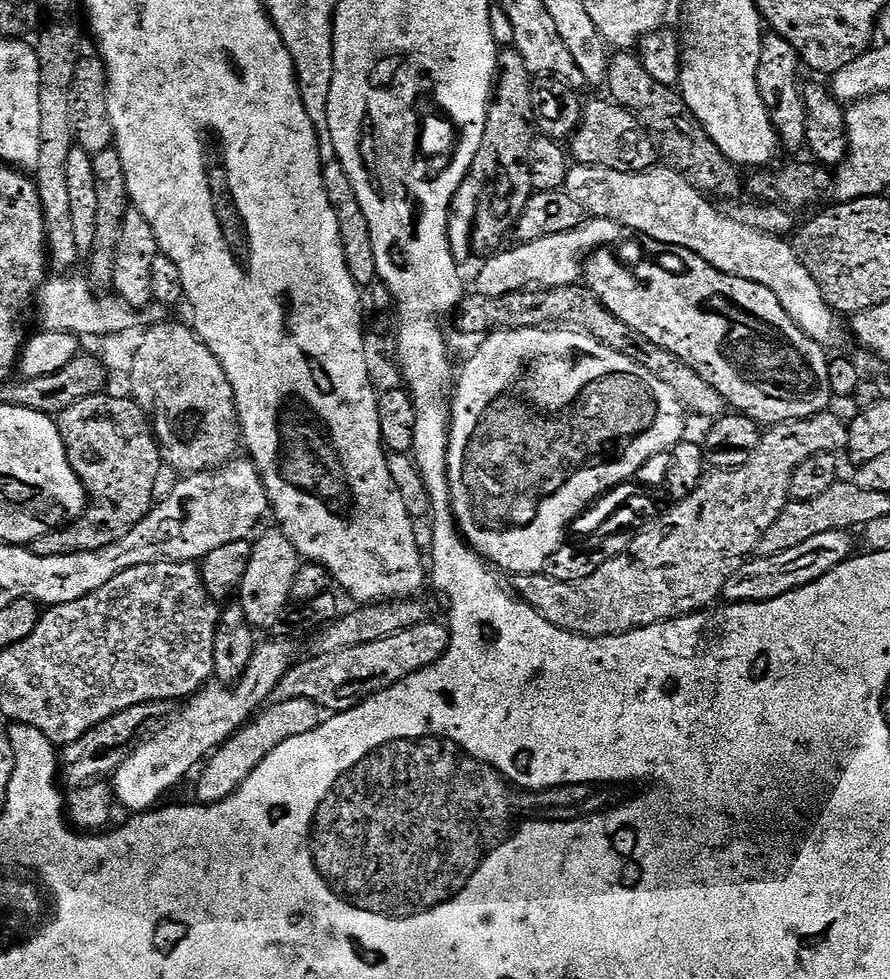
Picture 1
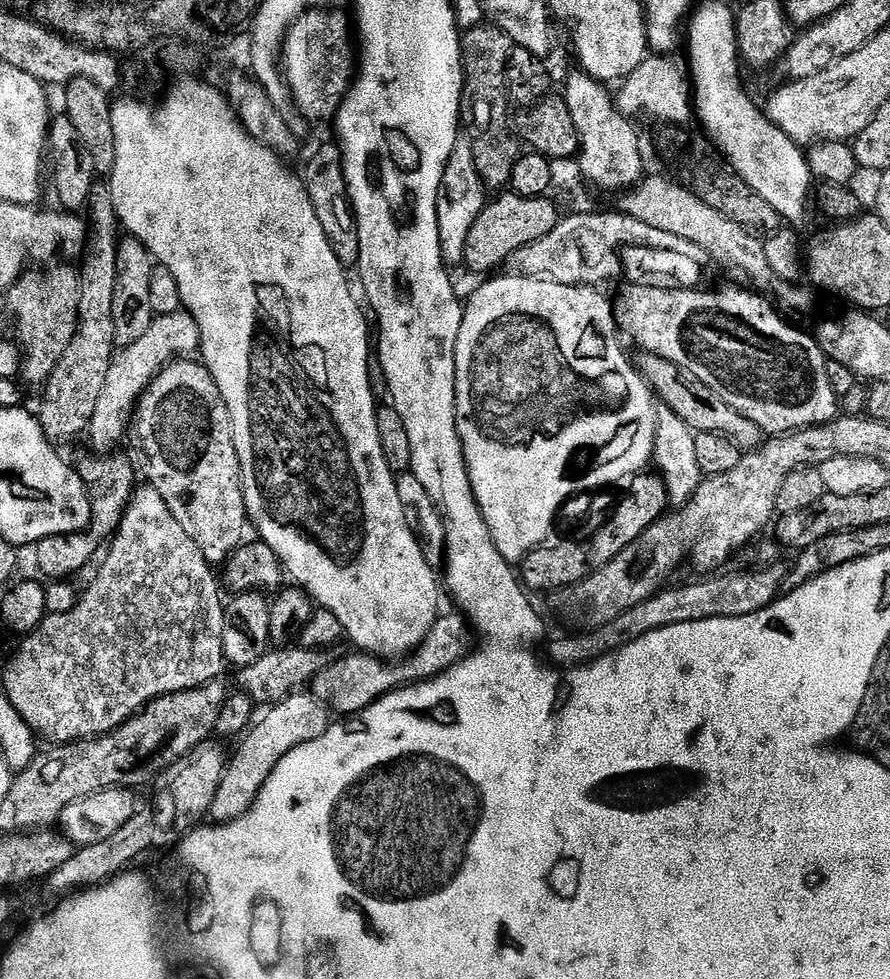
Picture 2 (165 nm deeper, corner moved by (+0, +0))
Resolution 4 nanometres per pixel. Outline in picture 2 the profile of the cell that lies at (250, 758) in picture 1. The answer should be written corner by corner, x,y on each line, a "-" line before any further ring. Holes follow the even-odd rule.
293,694
287,696
285,700
273,703
272,708
264,717
260,720
260,725
253,727
251,731
243,737
244,745
236,752
236,757
231,757
230,763
227,765
226,771
222,779
218,790
214,794
212,802
212,810
210,813
211,819
216,822
227,822
230,820
236,820
240,816
244,816
252,808
252,804
255,803
260,792
263,790
263,786
271,778
271,774
282,762
286,754
290,754
292,750
298,746
302,746
306,742
310,742
314,738
318,738
322,734
326,734
326,730
330,726
330,709
328,705
316,699
311,694

